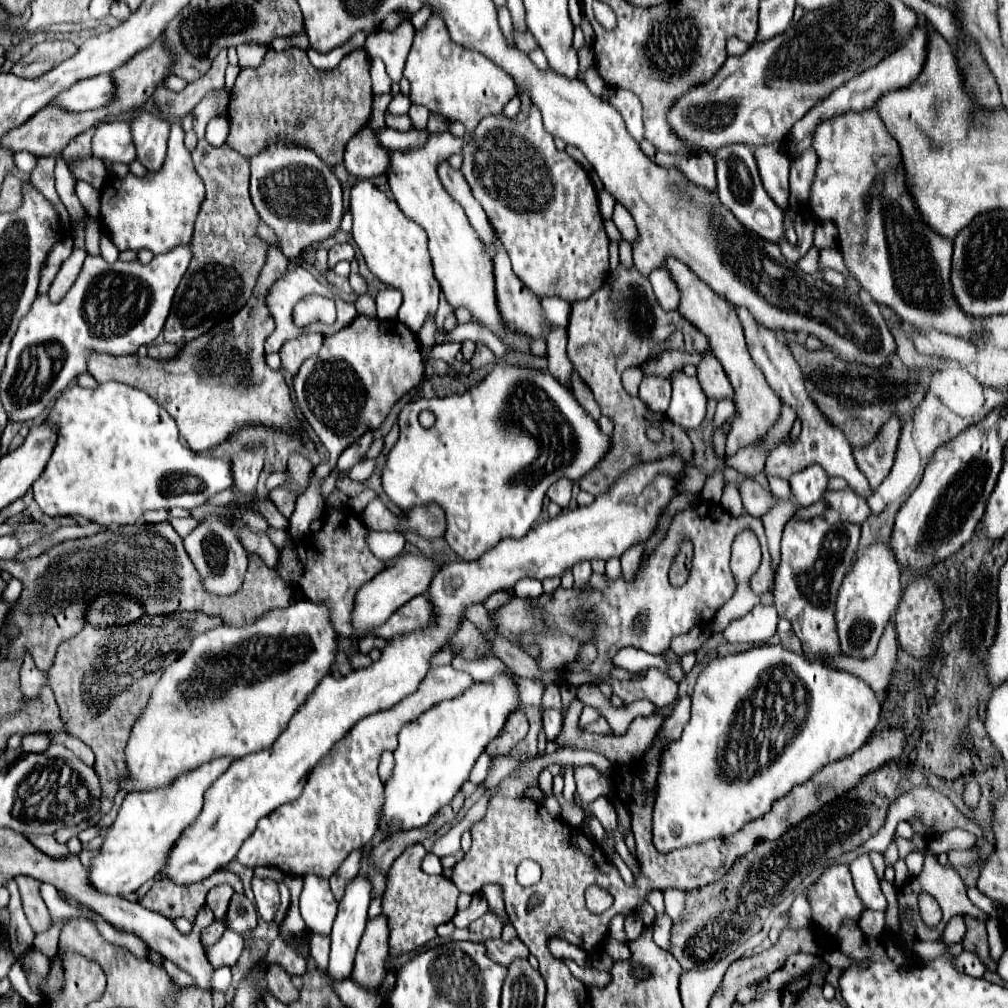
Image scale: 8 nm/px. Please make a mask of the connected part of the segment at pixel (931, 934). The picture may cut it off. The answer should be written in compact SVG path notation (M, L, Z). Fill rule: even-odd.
M930 851L926 853L926 861L924 861L922 873L920 873L918 877L914 877L914 879L908 879L908 881L898 889L898 915L900 915L900 919L902 919L902 915L904 915L906 911L912 913L914 933L916 933L916 938L920 941L940 941L946 923L948 923L954 915L960 915L962 911L972 911L972 915L976 915L976 917L980 917L982 921L986 921L986 913L980 911L976 905L970 903L970 899L968 899L968 895L966 895L966 885L962 883L960 875L958 875L952 867L942 867L942 865L936 861L936 855L932 855ZM920 893L932 895L932 897L938 901L940 909L942 909L942 921L940 921L940 925L938 925L936 929L928 929L928 927L922 923L920 915L918 915L918 903L916 903L916 901L918 901L918 895L920 895Z

